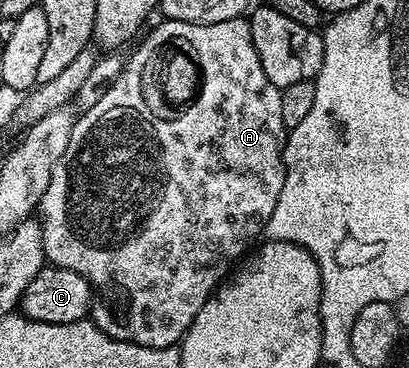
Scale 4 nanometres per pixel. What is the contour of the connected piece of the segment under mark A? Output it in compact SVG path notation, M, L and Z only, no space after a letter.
M247 17L231 18L214 24L160 20L146 34L139 39L140 47L132 55L127 55L124 69L106 88L106 96L102 96L94 108L83 111L73 121L70 144L66 144L62 160L54 164L50 184L38 207L38 218L45 259L51 265L78 272L78 276L85 278L92 286L94 297L90 320L93 324L114 340L138 344L142 348L166 348L179 343L190 328L194 316L202 312L202 304L206 304L229 271L249 253L250 247L257 241L255 238L265 233L284 183L286 127L282 120L280 90L270 84L270 76L266 76L262 69L262 60L258 60L258 48L254 48L254 36L250 36Z

